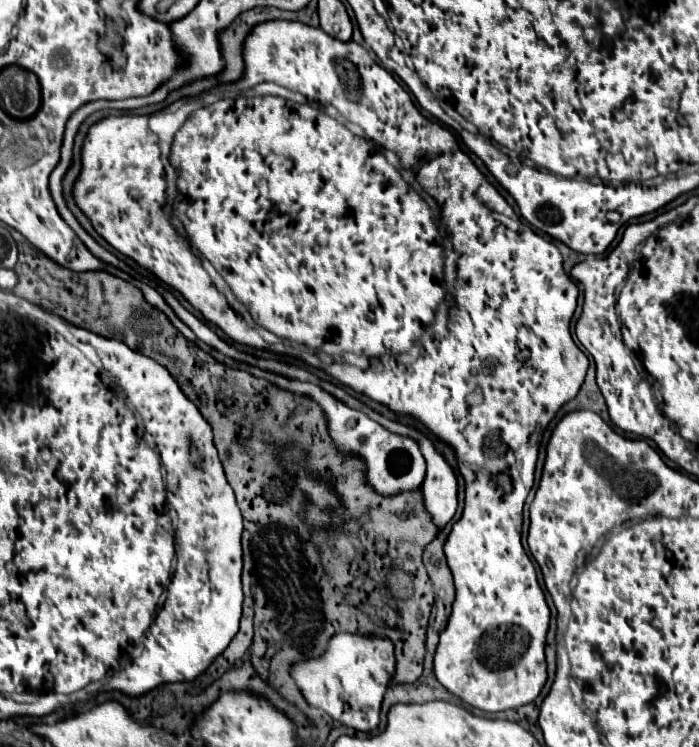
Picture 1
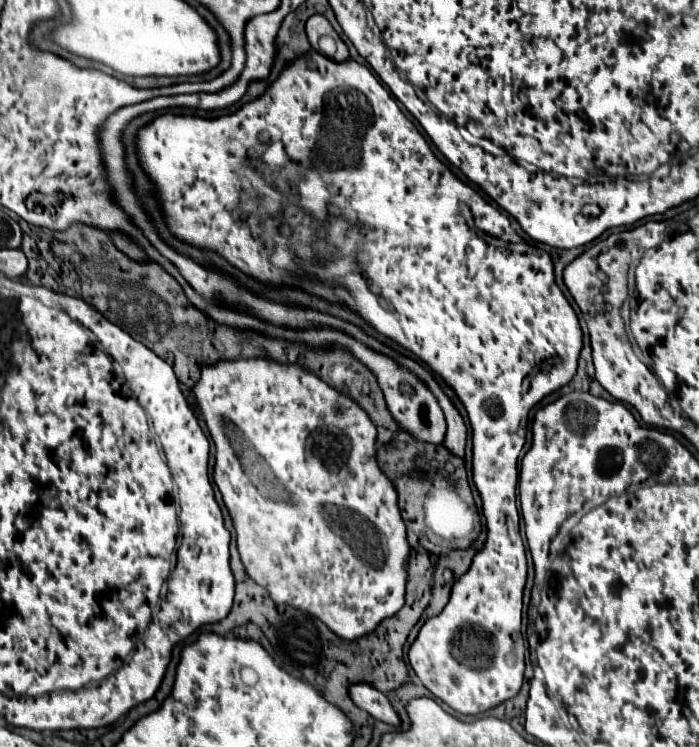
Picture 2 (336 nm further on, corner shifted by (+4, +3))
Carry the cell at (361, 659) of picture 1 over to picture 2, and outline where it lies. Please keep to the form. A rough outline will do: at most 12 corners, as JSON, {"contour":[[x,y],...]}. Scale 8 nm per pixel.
{"contour":[[368,683],[352,685],[350,697],[376,721],[400,725],[388,697]]}

